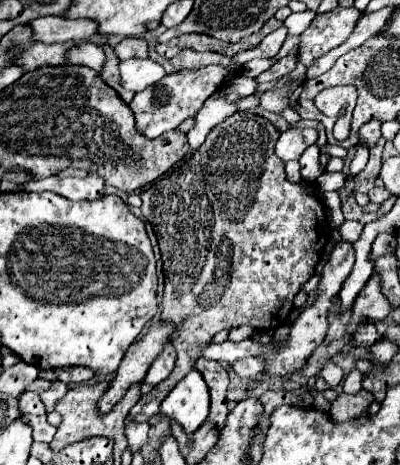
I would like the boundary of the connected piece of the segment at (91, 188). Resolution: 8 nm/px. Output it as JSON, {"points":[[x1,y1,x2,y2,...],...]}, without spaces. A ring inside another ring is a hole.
{"points":[[87,174,85,178,49,176,43,180,25,182,25,190,27,192,51,190,69,200,97,200,97,198,103,198,103,194,105,194,105,182,97,174]]}

